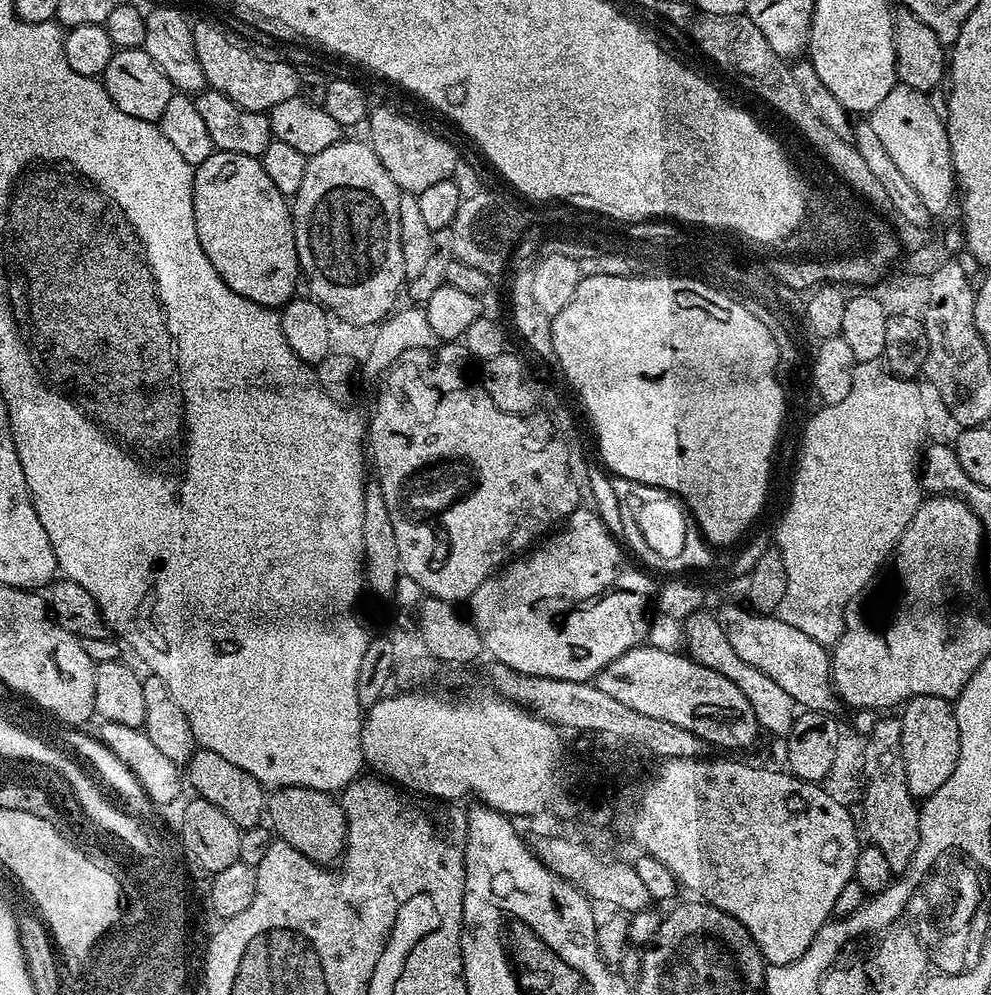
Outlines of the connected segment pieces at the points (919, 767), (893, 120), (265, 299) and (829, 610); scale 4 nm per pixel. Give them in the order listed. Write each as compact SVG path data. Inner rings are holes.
M913 696L899 713L901 756L905 762L906 782L916 798L927 798L954 774L960 753L960 735L955 707L937 696Z
M894 87L890 90L890 94L886 94L886 98L882 98L882 102L878 102L878 106L870 114L870 122L882 142L882 147L890 153L890 159L898 166L898 170L904 175L906 182L910 182L910 186L914 186L914 190L918 190L918 198L922 198L926 210L930 210L933 217L940 218L940 215L951 204L953 207L958 189L956 171L952 166L952 155L950 154L948 125L941 109L939 112L928 100L931 99L925 93L913 88Z
M216 150L213 151L210 158L206 158L206 162L198 165L195 173L192 201L194 202L194 222L198 230L198 242L202 242L202 250L206 254L206 258L210 258L214 270L218 270L222 282L226 282L226 286L230 286L230 290L238 293L242 298L250 298L250 302L258 302L267 308L279 309L281 306L287 304L289 300L297 295L296 279L299 281L302 276L300 259L298 258L298 250L296 249L296 239L294 238L294 230L292 229L292 209L289 201L276 189L274 182L270 182L270 177L266 175L266 170L255 156Z
M880 362L857 364L854 370L854 382L850 382L850 394L846 394L846 398L842 398L842 402L834 402L833 405L815 409L811 413L813 416L809 418L808 425L804 428L804 440L799 441L800 453L799 459L794 464L796 477L792 480L792 493L788 496L788 509L785 510L784 517L781 518L780 525L776 528L777 545L775 544L775 547L782 550L786 574L788 575L786 578L786 594L780 603L778 616L822 645L835 645L844 633L844 617L853 607L854 601L852 599L872 579L874 579L873 581L877 579L878 573L885 567L886 561L892 553L895 552L896 544L902 538L906 526L910 526L910 518L914 518L914 514L922 502L918 469L922 459L922 449L926 444L924 435L928 432L928 408L924 405L924 396L920 393L920 388L916 383L915 379L894 375Z

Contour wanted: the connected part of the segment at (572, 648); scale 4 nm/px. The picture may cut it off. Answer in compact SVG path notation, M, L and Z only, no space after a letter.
M577 507L556 531L527 554L517 555L493 572L474 590L470 619L482 638L484 652L492 655L497 665L531 676L588 682L614 657L637 647L647 637L650 620L644 615L648 603L651 605L654 600L654 584L624 557L621 541L608 531L591 507Z

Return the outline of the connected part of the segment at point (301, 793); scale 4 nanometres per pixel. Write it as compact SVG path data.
M295 784L289 788L278 788L271 793L266 804L266 816L270 823L270 828L279 839L285 840L294 850L298 850L306 858L310 858L321 866L331 865L331 860L339 861L348 843L348 820L344 816L344 805L333 793L314 790L313 788L303 788Z

